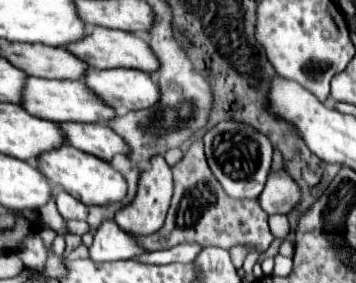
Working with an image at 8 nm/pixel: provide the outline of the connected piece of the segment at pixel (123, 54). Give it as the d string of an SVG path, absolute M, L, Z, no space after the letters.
M92 27L86 39L80 39L80 43L70 43L68 51L76 53L78 59L84 59L88 67L94 67L94 69L130 67L130 69L140 69L146 73L152 73L158 69L158 59L142 37L134 33L126 33L126 31L110 31L106 27Z

